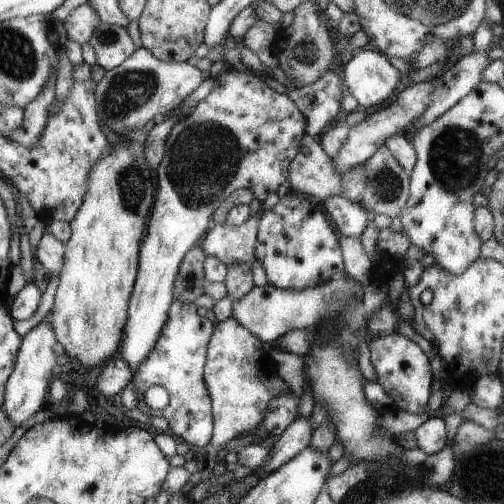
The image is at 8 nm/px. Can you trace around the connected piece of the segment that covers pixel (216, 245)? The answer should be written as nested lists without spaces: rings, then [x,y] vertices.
[[[271,192],[260,202],[259,211],[253,216],[249,215],[239,226],[213,223],[202,240],[204,254],[218,258],[225,266],[240,262],[251,266],[254,260],[257,221],[278,200],[279,193]]]

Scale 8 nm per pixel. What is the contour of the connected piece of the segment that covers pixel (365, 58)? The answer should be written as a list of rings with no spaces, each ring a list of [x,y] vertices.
[[[363,48],[358,51],[345,65],[343,70],[347,93],[358,102],[359,109],[371,111],[377,109],[375,104],[385,102],[393,88],[399,82],[399,72],[389,64],[382,52],[373,52],[373,48]]]

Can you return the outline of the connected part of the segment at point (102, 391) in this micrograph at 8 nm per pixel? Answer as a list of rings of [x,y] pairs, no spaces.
[[[113,356],[105,366],[100,368],[100,374],[96,380],[96,387],[100,396],[113,397],[132,380],[133,370],[120,356]]]

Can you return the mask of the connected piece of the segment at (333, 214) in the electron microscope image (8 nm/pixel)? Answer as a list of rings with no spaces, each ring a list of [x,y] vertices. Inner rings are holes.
[[[327,197],[323,205],[325,214],[329,214],[333,224],[339,228],[339,234],[346,237],[358,237],[371,218],[369,212],[359,204],[358,200]]]

